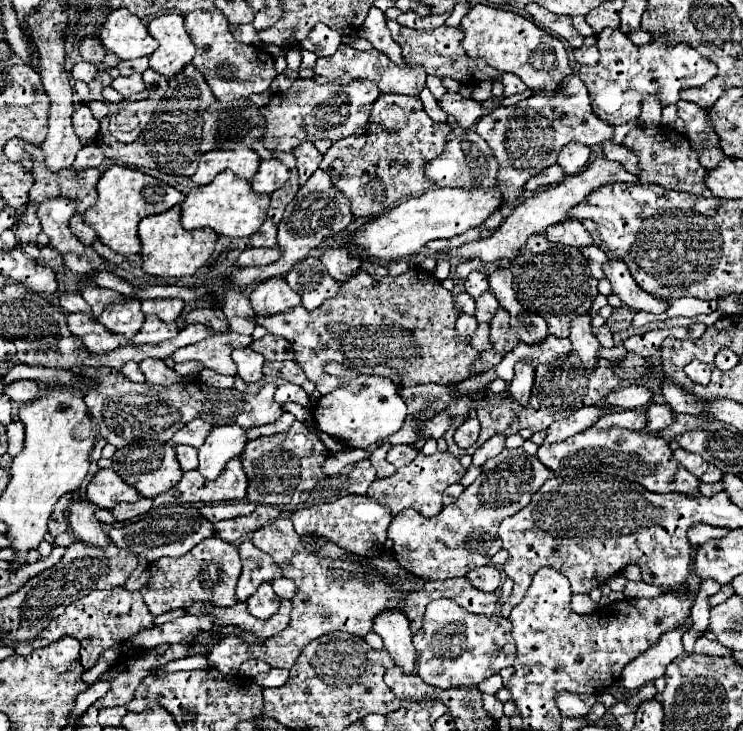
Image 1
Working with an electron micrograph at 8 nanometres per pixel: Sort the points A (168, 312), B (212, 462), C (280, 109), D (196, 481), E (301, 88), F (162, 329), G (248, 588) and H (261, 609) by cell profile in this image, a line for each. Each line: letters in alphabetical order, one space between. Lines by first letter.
A
B
C E
D
F
G
H

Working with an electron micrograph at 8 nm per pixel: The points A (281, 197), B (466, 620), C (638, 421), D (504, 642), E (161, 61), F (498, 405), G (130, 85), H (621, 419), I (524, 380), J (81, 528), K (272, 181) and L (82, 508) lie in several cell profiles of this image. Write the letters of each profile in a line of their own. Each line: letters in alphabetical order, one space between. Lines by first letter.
A
B D
C H
E
F
G
I
J L
K

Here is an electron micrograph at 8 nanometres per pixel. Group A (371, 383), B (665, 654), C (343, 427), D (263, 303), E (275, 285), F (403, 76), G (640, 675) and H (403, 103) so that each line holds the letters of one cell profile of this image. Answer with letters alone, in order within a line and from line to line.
A C
B G
D E
F
H

